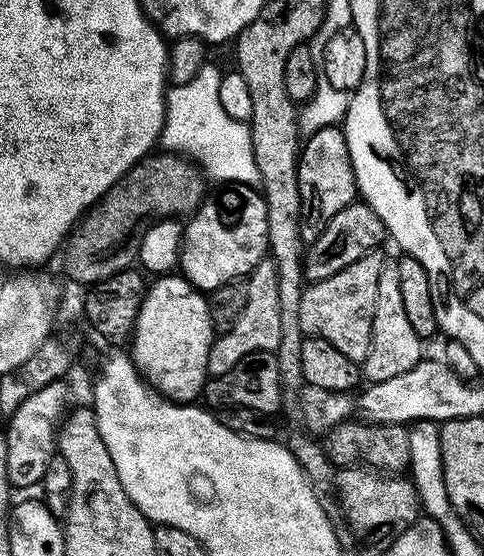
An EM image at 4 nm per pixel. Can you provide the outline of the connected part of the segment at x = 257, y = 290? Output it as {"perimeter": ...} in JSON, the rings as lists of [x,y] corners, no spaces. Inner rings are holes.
{"perimeter":[[[267,257],[256,265],[244,283],[246,304],[244,313],[240,313],[240,321],[232,325],[232,329],[221,332],[210,346],[208,372],[210,375],[228,373],[236,361],[244,361],[248,353],[257,351],[277,352],[280,345],[280,302],[277,293],[277,269],[274,260]]]}

